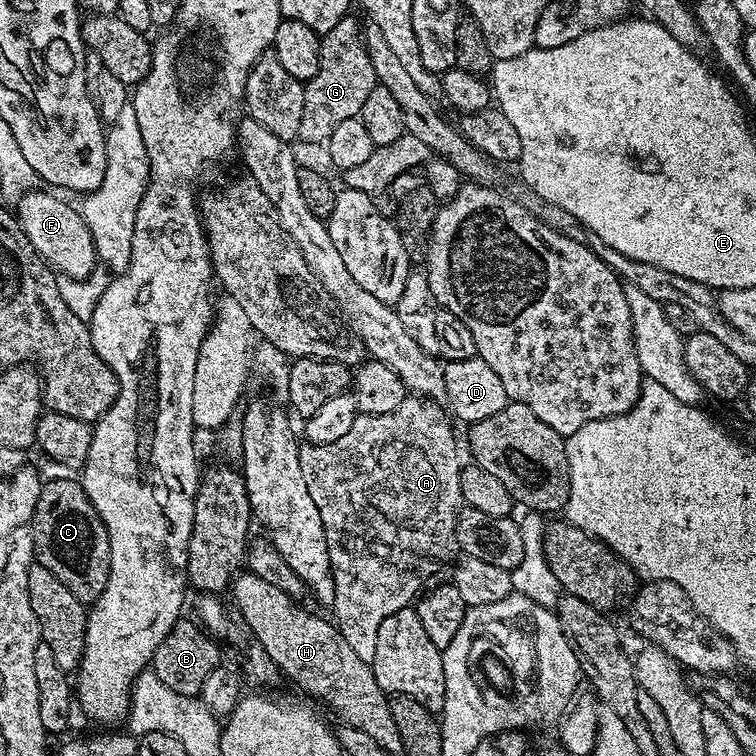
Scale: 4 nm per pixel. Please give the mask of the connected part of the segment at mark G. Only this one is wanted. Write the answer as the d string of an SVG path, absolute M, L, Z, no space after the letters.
M349 14L334 26L334 30L320 36L318 54L318 74L304 84L302 102L302 126L298 126L298 137L308 144L323 145L334 134L334 126L341 122L357 119L362 110L362 102L377 86L370 54L364 44L362 25Z

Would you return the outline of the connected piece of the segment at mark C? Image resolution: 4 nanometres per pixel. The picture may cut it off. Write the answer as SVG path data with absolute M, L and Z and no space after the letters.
M52 480L49 484L47 481L40 489L30 527L35 563L46 566L78 602L86 606L95 604L110 574L110 538L81 481Z

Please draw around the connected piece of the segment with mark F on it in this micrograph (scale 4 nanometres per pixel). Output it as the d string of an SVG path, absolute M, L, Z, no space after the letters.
M33 190L19 197L18 219L24 236L32 243L32 249L41 256L61 277L69 280L87 281L98 268L94 238L86 226L84 217L75 207L59 200L51 191Z

